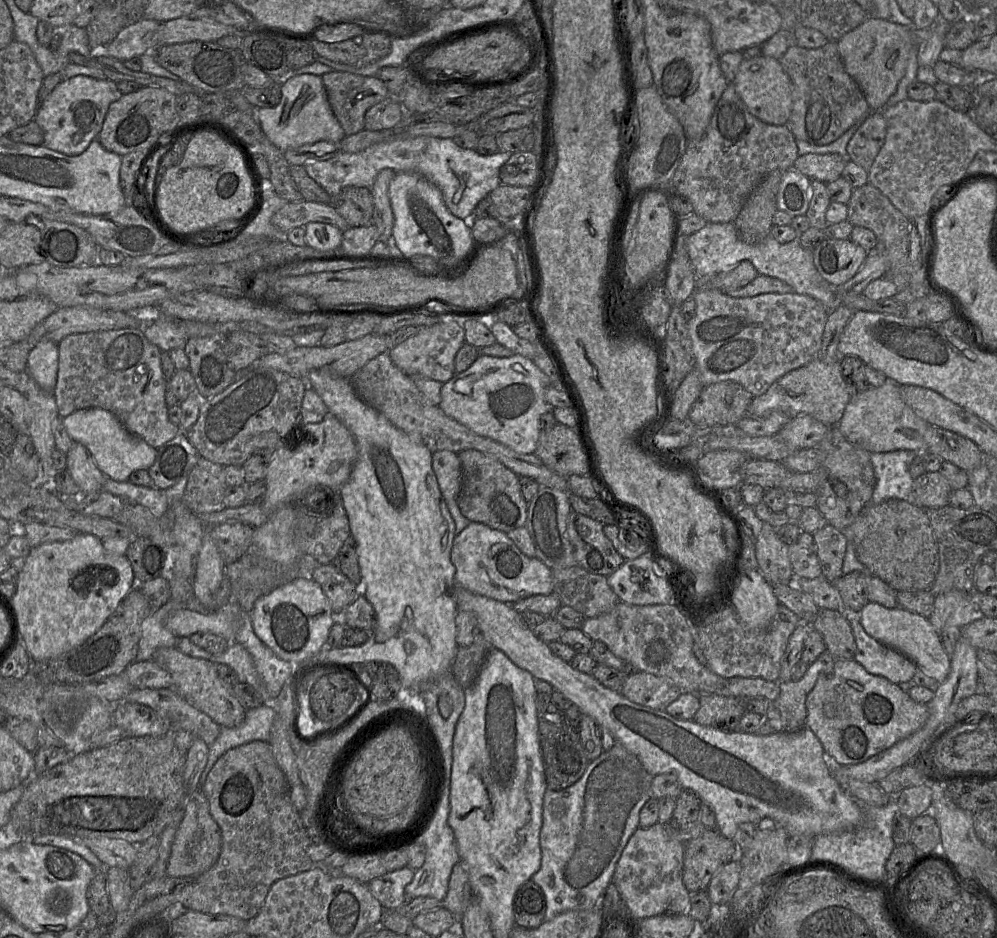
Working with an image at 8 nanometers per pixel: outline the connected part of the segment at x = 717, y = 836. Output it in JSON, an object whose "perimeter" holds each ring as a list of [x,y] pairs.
{"perimeter":[[[716,829],[706,830],[699,837],[685,843],[683,882],[690,893],[707,890],[714,874],[726,863],[738,857],[739,848],[732,839],[720,834]]]}

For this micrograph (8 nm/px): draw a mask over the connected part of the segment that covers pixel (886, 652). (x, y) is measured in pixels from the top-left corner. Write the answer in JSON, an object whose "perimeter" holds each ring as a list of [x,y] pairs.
{"perimeter":[[[848,614],[848,618],[857,647],[854,660],[870,674],[885,677],[892,683],[910,682],[917,665],[898,651],[868,635],[857,615]]]}

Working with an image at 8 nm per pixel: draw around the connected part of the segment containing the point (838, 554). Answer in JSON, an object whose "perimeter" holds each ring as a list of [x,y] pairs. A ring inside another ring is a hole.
{"perimeter":[[[830,524],[813,533],[821,576],[833,583],[840,578],[846,552],[847,539],[841,530]]]}

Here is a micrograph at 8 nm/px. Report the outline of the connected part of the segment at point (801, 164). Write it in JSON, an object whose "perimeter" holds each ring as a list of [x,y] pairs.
{"perimeter":[[[805,154],[799,156],[793,168],[809,179],[829,183],[842,176],[847,162],[839,154]]]}

